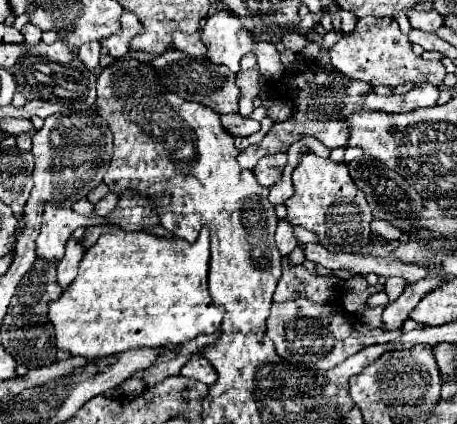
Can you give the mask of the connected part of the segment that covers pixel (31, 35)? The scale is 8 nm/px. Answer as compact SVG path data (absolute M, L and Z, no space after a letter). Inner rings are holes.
M28 22L28 24L22 28L22 34L24 34L24 38L26 38L26 44L28 44L28 46L34 46L34 44L40 42L42 30L40 30L38 26L34 26L32 22Z

